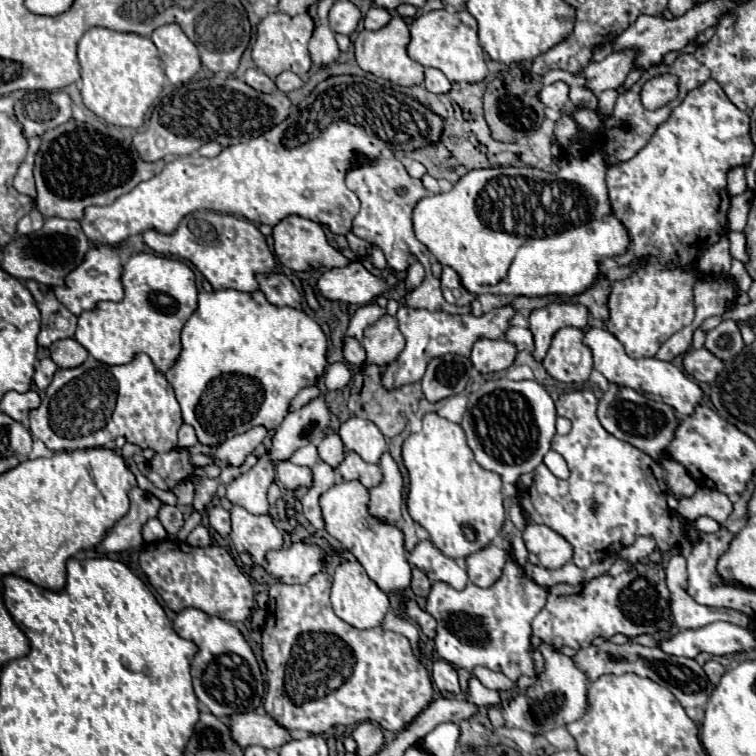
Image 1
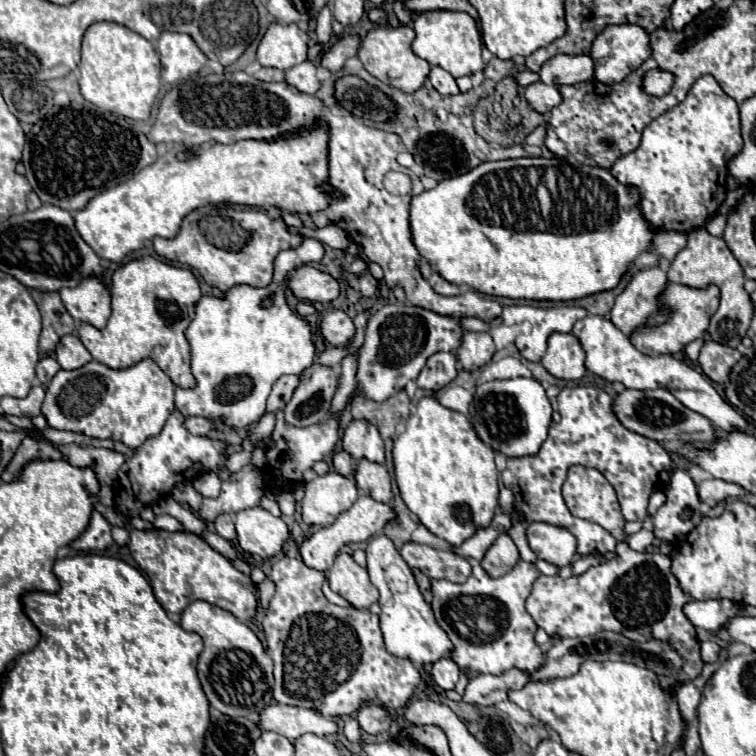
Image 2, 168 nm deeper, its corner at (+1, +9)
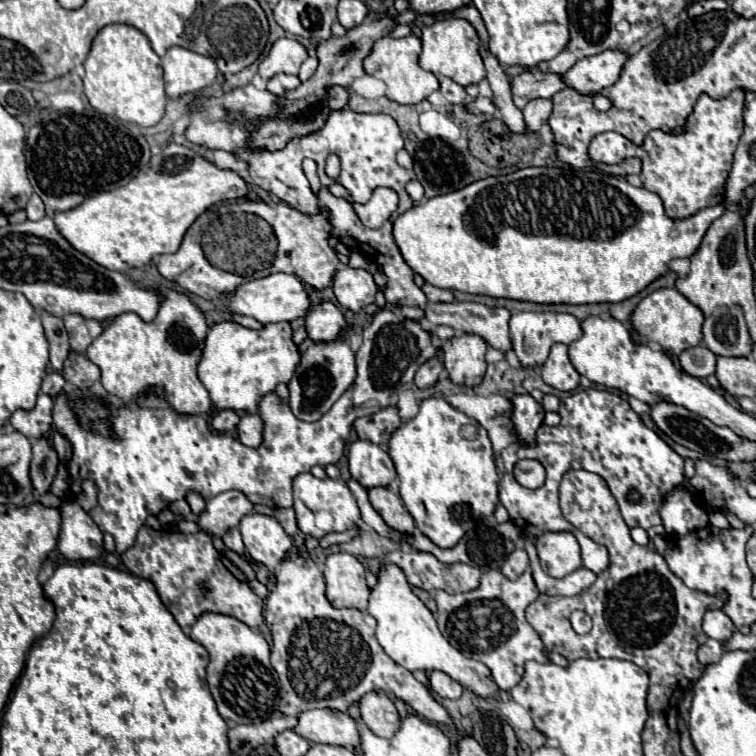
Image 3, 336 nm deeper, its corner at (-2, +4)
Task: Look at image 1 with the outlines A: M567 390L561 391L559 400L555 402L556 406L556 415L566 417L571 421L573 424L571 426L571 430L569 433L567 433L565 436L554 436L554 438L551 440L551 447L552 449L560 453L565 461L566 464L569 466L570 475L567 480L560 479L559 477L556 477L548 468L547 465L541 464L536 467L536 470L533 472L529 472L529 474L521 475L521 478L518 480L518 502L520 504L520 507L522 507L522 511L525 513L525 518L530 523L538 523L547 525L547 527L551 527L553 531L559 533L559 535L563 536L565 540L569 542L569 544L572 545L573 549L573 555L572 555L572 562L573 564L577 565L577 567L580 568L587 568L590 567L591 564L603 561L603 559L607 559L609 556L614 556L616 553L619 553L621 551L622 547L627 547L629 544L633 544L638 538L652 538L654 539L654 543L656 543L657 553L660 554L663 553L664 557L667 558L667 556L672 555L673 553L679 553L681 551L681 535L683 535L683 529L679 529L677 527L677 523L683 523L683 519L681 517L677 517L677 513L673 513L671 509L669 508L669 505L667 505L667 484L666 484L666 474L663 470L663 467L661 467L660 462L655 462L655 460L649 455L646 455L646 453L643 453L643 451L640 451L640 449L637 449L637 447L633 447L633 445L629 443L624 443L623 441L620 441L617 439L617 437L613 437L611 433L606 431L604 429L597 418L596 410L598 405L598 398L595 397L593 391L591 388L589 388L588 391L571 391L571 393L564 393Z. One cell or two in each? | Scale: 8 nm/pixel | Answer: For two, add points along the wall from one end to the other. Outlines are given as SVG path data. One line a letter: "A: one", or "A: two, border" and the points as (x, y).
A: one

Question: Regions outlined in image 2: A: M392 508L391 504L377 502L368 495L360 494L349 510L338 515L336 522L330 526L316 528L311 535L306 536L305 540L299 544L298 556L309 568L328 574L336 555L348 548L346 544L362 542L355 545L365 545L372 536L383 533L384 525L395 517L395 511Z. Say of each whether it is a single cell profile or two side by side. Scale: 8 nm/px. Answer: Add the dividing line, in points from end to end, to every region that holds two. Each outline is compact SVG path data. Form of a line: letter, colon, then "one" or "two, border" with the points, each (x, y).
A: one

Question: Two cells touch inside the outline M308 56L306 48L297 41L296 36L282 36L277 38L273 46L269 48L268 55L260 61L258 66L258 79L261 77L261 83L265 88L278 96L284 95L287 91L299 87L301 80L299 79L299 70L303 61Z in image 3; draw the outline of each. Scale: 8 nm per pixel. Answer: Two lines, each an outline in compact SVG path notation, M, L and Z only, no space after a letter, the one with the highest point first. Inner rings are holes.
M296 36L277 38L270 46L268 55L260 61L257 77L261 77L261 83L265 84L279 73L298 76L300 66L307 56L306 48L297 41Z
M279 73L274 75L273 78L268 79L264 84L265 88L278 96L284 95L287 91L299 87L301 80L299 76L289 75L288 73Z

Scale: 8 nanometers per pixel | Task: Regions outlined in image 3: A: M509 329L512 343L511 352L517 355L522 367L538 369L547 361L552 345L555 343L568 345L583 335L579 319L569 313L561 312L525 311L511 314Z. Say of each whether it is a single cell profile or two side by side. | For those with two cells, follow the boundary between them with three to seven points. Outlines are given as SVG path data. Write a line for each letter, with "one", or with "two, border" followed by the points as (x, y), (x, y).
A: one

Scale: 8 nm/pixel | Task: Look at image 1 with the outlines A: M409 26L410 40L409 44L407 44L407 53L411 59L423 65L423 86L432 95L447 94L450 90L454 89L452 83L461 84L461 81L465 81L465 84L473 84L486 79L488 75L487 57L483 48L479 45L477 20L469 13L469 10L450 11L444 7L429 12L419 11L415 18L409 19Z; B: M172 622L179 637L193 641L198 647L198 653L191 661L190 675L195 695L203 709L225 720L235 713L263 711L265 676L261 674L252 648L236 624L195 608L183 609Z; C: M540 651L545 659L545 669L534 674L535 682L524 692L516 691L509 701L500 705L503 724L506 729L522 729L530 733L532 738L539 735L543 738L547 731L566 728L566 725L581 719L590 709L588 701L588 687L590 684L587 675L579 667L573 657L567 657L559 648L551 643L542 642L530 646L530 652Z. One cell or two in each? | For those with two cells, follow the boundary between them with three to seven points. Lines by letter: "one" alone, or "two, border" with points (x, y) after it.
A: two, border (424, 68), (426, 66), (438, 68), (451, 83)
B: one
C: one

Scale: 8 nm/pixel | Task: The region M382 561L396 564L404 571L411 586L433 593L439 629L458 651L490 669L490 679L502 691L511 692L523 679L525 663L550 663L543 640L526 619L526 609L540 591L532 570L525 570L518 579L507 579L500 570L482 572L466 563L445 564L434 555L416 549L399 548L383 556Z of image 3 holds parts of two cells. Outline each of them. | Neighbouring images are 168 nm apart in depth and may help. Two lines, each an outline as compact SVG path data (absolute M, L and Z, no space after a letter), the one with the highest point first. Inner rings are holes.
M399 548L383 556L382 561L388 564L396 564L404 571L406 579L411 586L420 587L424 591L433 593L438 589L444 589L450 594L472 591L479 586L482 571L477 567L465 565L466 563L445 564L438 561L434 555L427 552L416 551L416 549Z
M500 570L482 572L479 586L472 591L450 594L444 589L433 591L439 629L458 651L490 669L490 679L502 691L511 692L523 679L525 663L550 663L543 640L526 619L526 609L540 591L532 570L525 570L518 579L507 579Z

